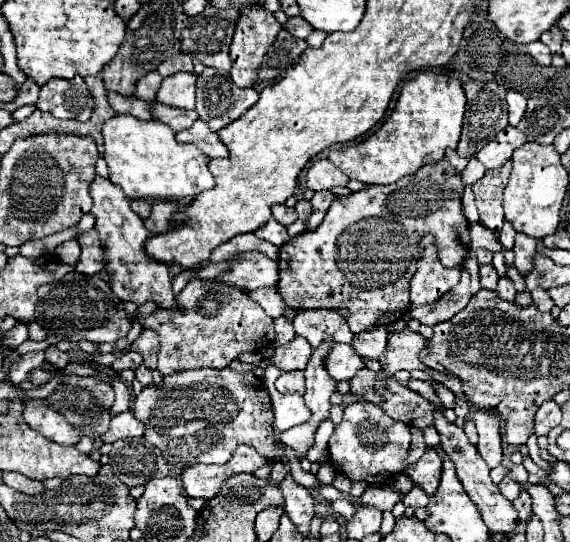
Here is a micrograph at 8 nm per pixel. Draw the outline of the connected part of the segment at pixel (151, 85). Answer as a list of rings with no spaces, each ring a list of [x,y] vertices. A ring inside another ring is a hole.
[[[151,72],[151,74],[147,74],[145,78],[141,78],[139,82],[137,82],[137,88],[135,88],[135,96],[137,98],[141,98],[141,100],[145,100],[145,102],[155,102],[155,94],[157,94],[157,90],[159,90],[159,86],[161,86],[161,74],[159,72]]]

